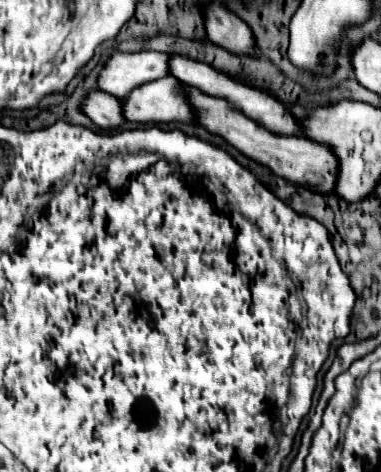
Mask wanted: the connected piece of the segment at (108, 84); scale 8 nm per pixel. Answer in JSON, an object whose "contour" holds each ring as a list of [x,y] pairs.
{"contour":[[[155,50],[135,54],[115,52],[103,68],[103,72],[99,74],[99,90],[127,98],[133,92],[133,88],[167,76],[169,58],[171,54]]]}

